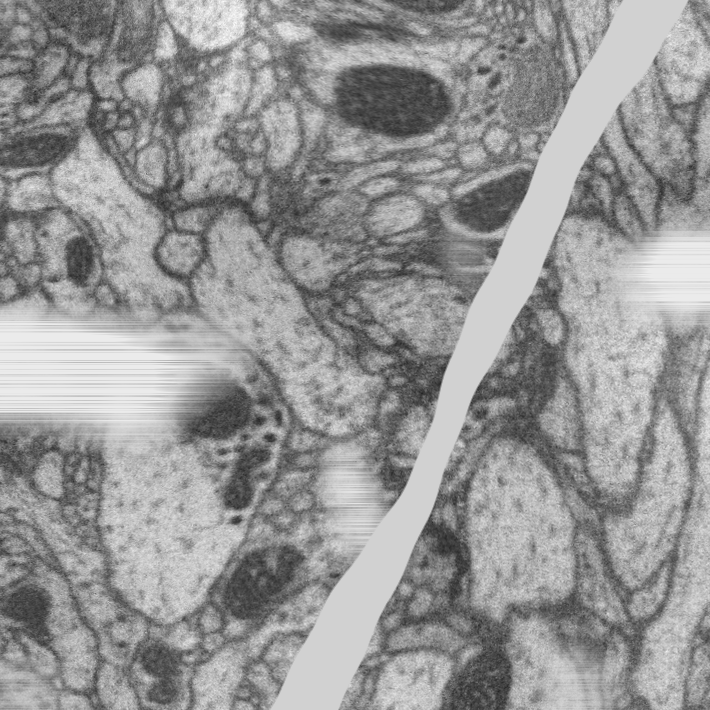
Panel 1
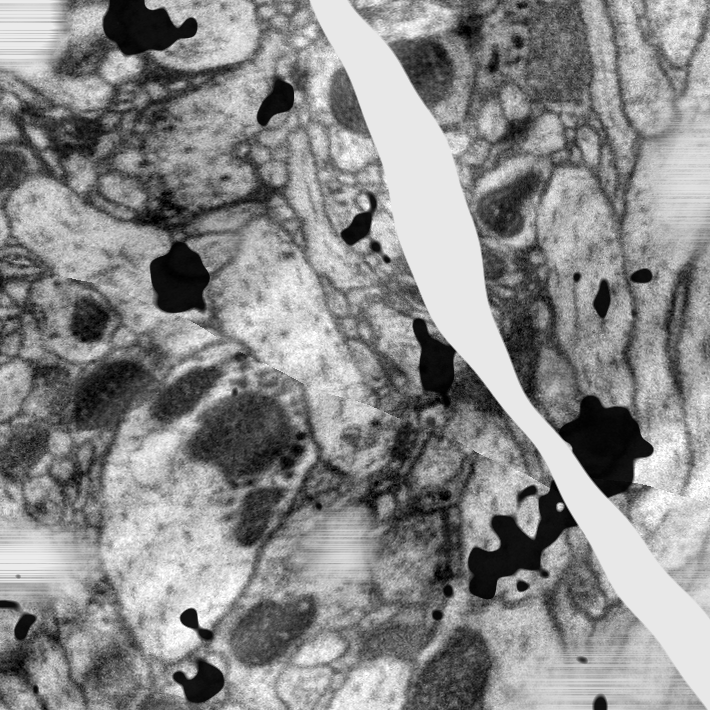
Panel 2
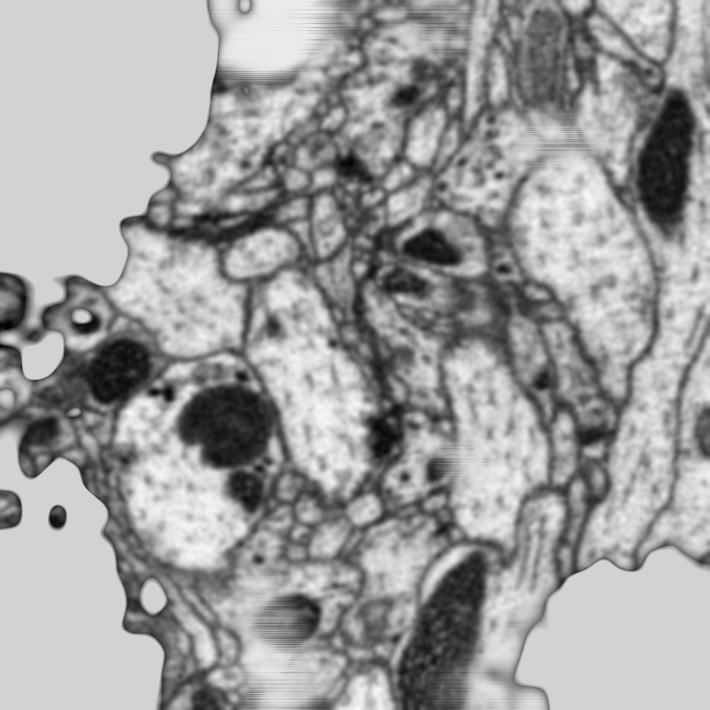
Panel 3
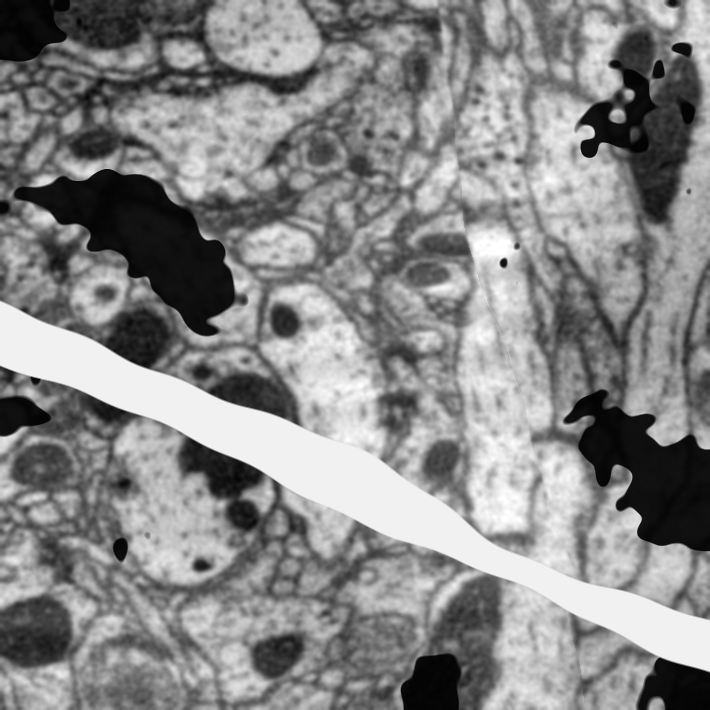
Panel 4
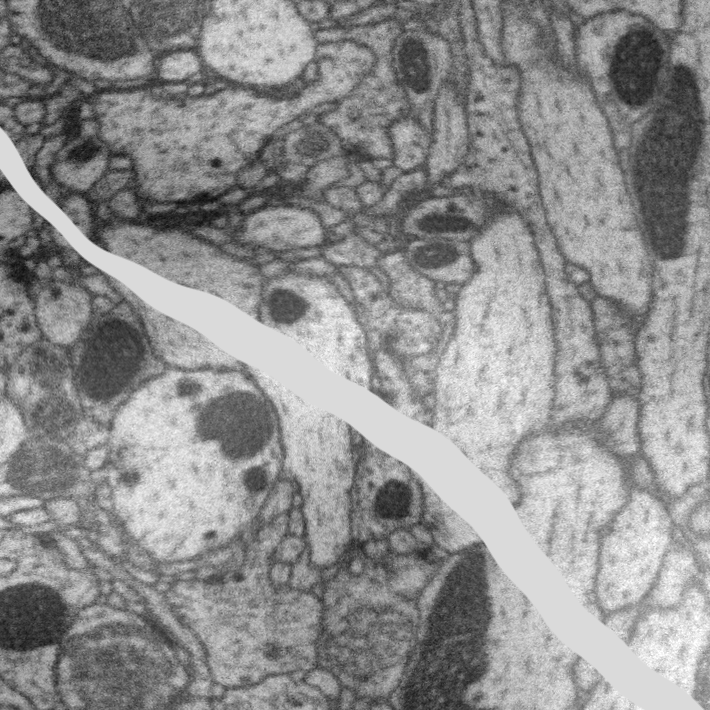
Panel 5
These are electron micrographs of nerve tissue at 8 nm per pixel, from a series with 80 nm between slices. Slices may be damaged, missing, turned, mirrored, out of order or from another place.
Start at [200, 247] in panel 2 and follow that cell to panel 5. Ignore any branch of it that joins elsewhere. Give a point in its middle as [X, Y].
[286, 228]

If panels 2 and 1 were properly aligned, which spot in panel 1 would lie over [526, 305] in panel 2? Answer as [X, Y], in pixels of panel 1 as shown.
[540, 317]

